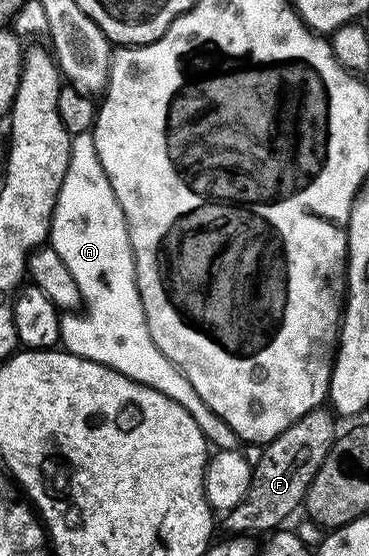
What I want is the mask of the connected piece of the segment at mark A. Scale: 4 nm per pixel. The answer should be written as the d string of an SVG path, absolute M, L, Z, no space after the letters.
M91 134L72 136L68 168L62 181L62 189L56 198L56 207L52 211L50 246L58 253L58 257L72 274L80 290L83 306L85 308L88 306L88 312L85 315L68 313L61 318L60 343L63 350L83 359L106 365L150 389L158 389L158 393L170 397L170 401L178 401L178 405L182 405L182 409L186 409L186 413L190 413L190 417L198 421L198 429L202 429L206 441L216 451L240 451L242 440L238 437L238 433L234 433L234 429L230 429L230 425L226 425L226 421L222 421L222 417L218 417L218 413L214 413L214 409L210 409L210 405L206 405L202 397L198 397L198 393L190 385L184 373L164 356L162 349L158 349L158 345L154 345L150 337L150 329L146 325L144 316L144 306L136 284L136 262L132 256L128 226L124 220L118 197L102 169L102 163L98 161L98 153L94 149Z

